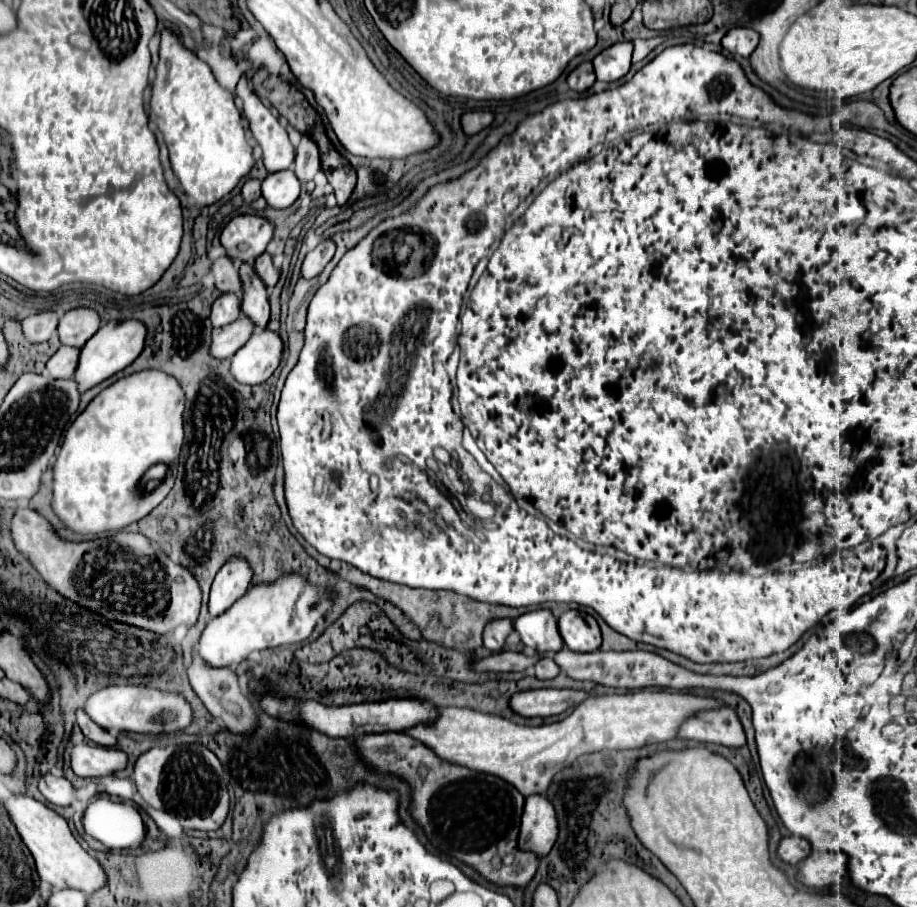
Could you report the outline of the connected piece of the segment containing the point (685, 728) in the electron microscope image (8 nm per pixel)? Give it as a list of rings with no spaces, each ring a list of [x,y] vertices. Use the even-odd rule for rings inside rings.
[[[729,706],[689,718],[681,726],[679,736],[699,742],[715,742],[729,748],[741,748],[747,744],[741,720],[737,712]]]

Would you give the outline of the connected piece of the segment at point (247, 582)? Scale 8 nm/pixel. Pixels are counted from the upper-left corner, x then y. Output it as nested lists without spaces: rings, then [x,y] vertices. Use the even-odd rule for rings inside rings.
[[[229,558],[223,568],[217,572],[211,596],[209,596],[209,612],[211,616],[223,614],[237,598],[241,598],[247,592],[247,586],[251,586],[251,568],[243,558]]]

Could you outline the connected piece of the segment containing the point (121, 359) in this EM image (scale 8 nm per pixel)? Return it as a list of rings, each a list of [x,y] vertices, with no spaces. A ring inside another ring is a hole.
[[[139,320],[107,322],[105,326],[101,326],[87,340],[87,344],[81,348],[79,366],[77,366],[77,372],[75,372],[75,380],[79,384],[79,392],[89,390],[89,388],[97,386],[99,382],[103,382],[105,378],[113,376],[115,372],[127,368],[141,354],[145,338],[147,338],[147,326],[143,326],[143,322],[139,322]]]

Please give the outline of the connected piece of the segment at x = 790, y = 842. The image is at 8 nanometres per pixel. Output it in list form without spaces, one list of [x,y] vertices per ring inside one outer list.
[[[787,836],[781,840],[777,854],[781,860],[789,864],[797,864],[803,858],[807,858],[807,854],[811,854],[811,844],[807,844],[805,838],[799,838],[799,836]]]

